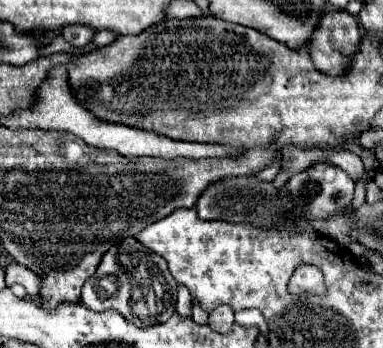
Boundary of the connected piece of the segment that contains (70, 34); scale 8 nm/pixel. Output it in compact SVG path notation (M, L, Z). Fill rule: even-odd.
M65 27L61 31L61 35L65 37L67 43L71 43L73 47L85 47L91 43L91 35L93 31L89 27Z

